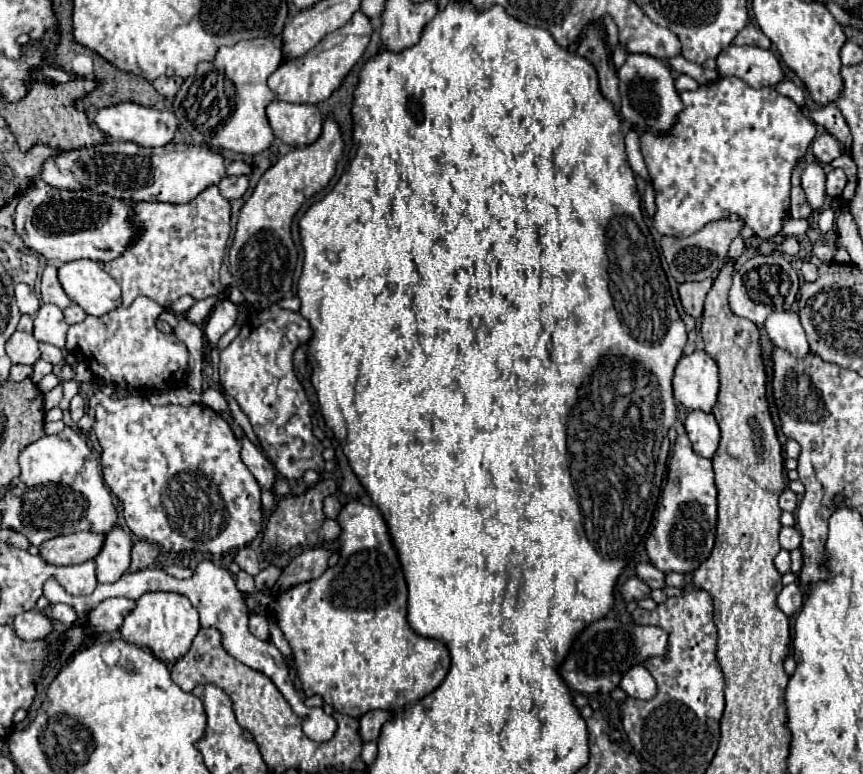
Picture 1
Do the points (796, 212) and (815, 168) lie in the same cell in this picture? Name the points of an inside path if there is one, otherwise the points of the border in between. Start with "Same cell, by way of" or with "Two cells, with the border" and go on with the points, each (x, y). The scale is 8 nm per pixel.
Two cells, with the border (801, 187), (802, 189), (804, 189), (808, 205), (810, 205), (811, 210), (813, 211)

